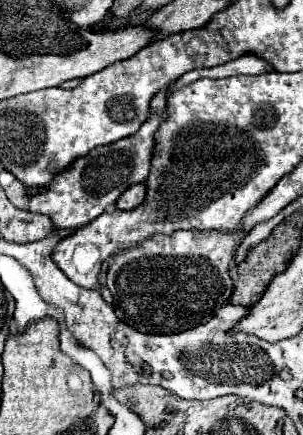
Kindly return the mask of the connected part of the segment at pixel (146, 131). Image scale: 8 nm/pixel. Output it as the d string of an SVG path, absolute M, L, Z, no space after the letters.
M151 113L151 117L139 127L137 133L129 135L127 139L119 139L111 145L95 147L87 155L79 157L75 163L71 163L69 169L61 171L43 191L35 193L29 199L29 211L47 215L57 229L75 231L91 223L109 205L117 201L123 189L127 189L131 183L143 183L147 179L151 149L153 149L153 135L157 125L161 125L163 119L165 119L165 113Z

